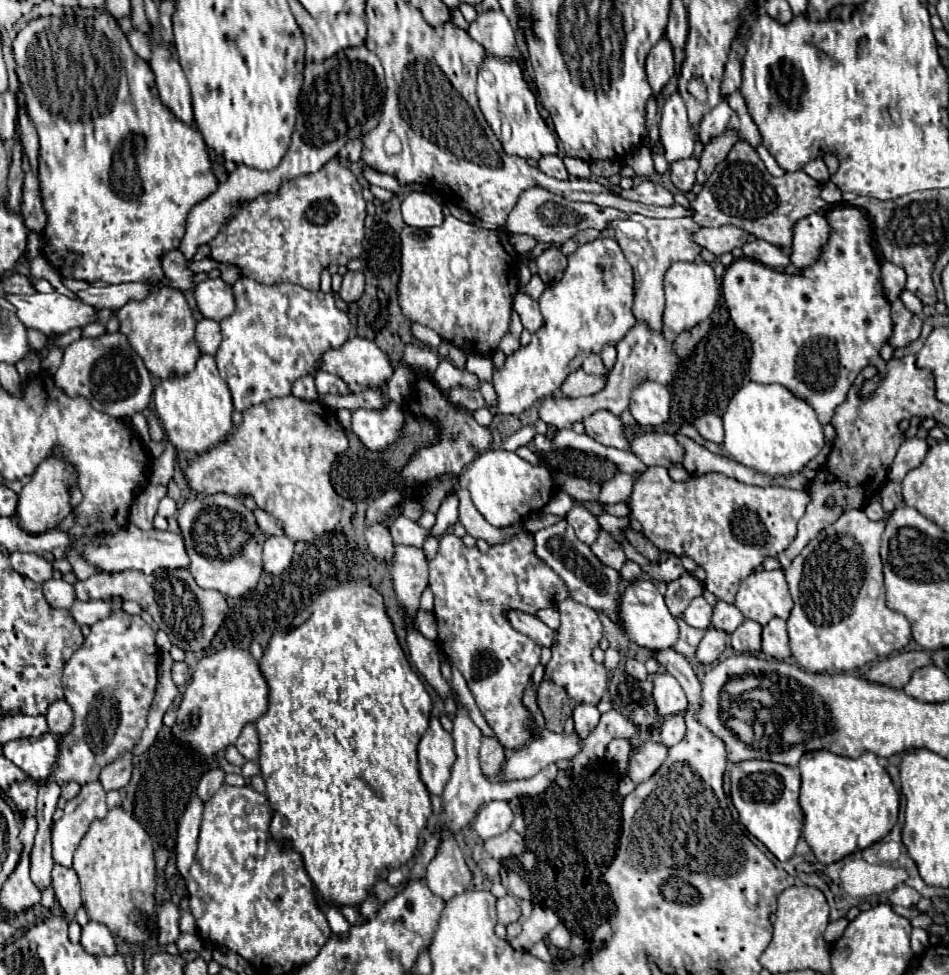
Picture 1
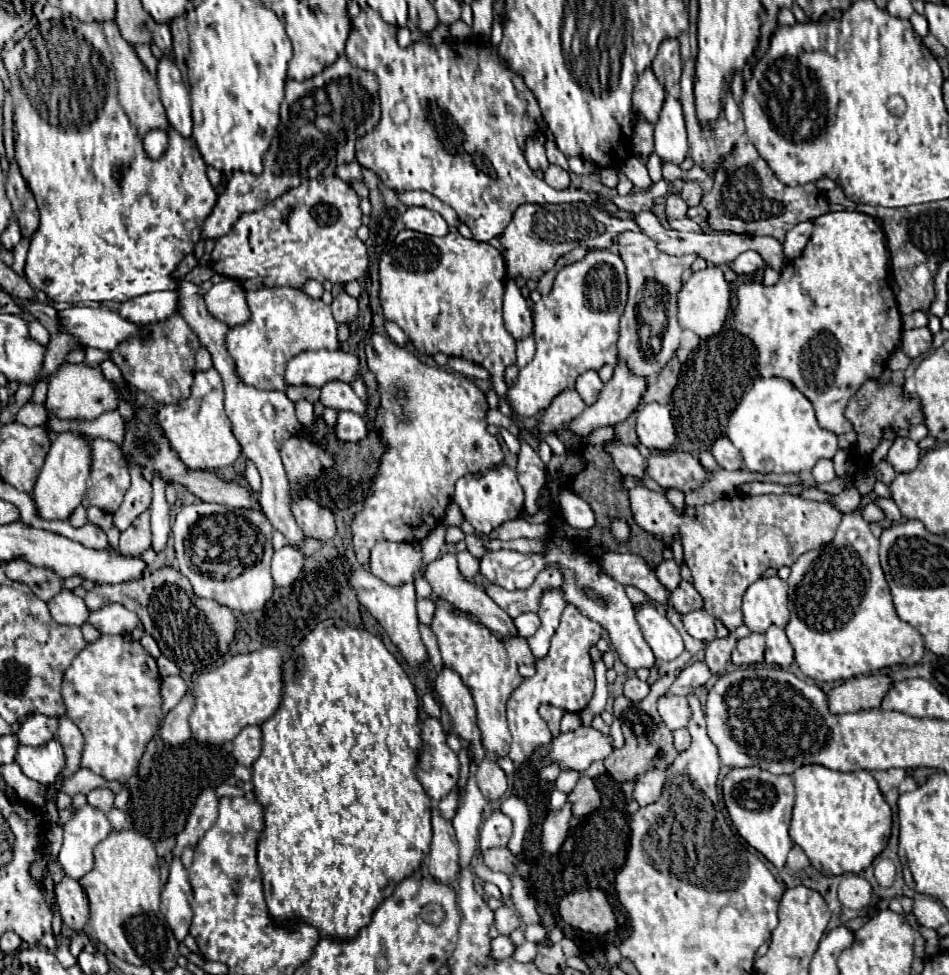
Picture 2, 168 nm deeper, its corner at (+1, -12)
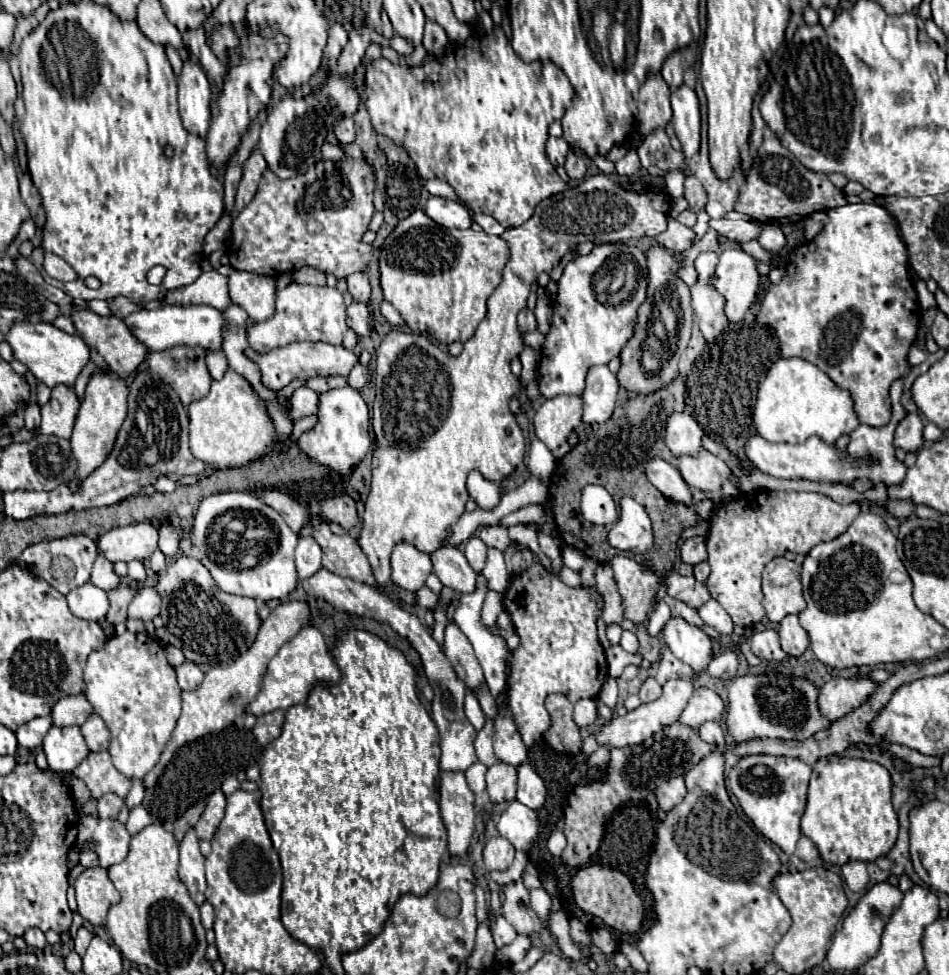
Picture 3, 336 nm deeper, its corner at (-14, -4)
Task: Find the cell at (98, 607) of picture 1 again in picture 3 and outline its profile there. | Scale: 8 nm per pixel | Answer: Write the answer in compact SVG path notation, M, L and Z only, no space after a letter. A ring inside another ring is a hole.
M143 587L129 605L129 617L137 617L141 621L151 621L153 617L159 615L159 607L161 607L159 593L155 593L153 587Z

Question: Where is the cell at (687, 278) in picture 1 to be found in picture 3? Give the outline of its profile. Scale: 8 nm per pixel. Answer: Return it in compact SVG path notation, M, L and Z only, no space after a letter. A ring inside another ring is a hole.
M725 249L719 255L717 271L711 279L713 287L727 299L725 313L729 321L739 323L753 305L759 291L757 263L743 249Z

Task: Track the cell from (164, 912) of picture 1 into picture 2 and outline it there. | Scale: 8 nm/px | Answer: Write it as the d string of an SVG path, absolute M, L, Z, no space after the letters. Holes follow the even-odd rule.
M174 859L172 867L170 867L168 883L162 891L160 911L164 913L178 943L184 941L184 937L188 935L188 927L192 923L192 909L188 903L188 891L190 891L188 873L186 873L182 861Z

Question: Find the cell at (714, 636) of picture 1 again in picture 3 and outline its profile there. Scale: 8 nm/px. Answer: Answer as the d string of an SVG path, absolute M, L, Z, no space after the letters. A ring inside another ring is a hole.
M671 679L663 685L663 695L653 701L653 703L647 703L647 705L641 705L637 707L635 711L629 711L625 717L615 717L611 723L605 723L601 727L601 731L597 731L597 741L601 745L609 745L611 749L613 747L627 747L627 745L637 745L637 743L643 743L645 739L649 739L651 735L655 735L657 731L661 731L663 727L675 723L683 709L687 707L687 701L693 693L693 679L691 681L685 681L685 679Z

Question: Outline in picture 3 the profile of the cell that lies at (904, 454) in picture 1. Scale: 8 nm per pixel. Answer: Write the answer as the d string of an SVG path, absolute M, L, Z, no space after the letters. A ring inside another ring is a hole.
M907 413L895 429L895 447L917 451L923 445L923 419L917 413Z

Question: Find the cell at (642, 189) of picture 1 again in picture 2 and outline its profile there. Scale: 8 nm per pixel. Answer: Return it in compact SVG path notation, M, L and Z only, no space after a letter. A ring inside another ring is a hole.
M684 217L684 219L670 219L668 223L670 223L670 227L676 229L676 231L694 231L694 233L700 231L700 227L698 227L692 219L688 219L688 217Z

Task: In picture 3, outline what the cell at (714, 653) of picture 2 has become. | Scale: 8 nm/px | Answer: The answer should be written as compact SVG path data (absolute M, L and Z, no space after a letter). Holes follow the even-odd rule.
M725 651L725 653L713 657L713 661L711 661L709 667L707 667L707 673L709 673L711 677L721 679L721 681L729 681L729 679L735 677L737 665L739 665L737 655L735 655L733 651Z

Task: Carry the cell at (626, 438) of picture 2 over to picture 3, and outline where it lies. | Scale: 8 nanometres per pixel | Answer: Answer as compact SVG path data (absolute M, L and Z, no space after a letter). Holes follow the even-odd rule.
M681 377L671 381L667 387L661 391L655 391L649 397L631 397L627 401L617 401L617 407L611 415L609 421L601 425L593 425L593 437L589 437L583 445L577 443L565 457L557 461L557 469L553 475L553 487L551 487L551 509L553 517L557 523L557 531L561 539L583 551L587 557L597 559L597 563L607 563L613 555L613 549L607 545L607 529L597 529L597 531L581 531L581 517L579 517L579 495L581 489L587 483L605 483L607 491L615 497L621 499L623 495L633 497L637 503L641 503L647 513L653 513L653 535L655 535L655 571L659 575L665 575L667 571L673 569L675 557L677 557L677 543L679 535L685 527L693 527L697 523L697 513L689 509L687 505L675 503L667 497L663 497L649 481L645 475L645 461L651 457L661 457L675 465L675 455L667 449L663 441L667 417L679 409L683 411L683 399L685 399L685 383ZM629 455L633 455L635 463L629 461Z

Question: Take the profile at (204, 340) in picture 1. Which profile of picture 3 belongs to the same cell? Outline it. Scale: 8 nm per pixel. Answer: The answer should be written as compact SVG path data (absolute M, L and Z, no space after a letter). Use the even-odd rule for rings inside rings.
M209 351L209 353L205 355L205 361L207 361L209 375L211 375L213 379L223 377L223 373L225 373L225 371L227 371L227 367L229 367L223 351Z

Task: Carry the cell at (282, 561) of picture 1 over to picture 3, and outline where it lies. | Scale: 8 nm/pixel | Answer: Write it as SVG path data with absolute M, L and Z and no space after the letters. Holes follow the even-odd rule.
M299 537L299 545L295 549L295 565L299 579L307 579L315 575L323 567L321 557L323 557L321 547L313 537Z

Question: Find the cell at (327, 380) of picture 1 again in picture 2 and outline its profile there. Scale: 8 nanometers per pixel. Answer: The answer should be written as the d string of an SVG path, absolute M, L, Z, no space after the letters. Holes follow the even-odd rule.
M330 381L320 389L320 403L324 407L332 407L336 411L354 411L360 417L366 417L368 407L366 403L352 391L348 383L342 381Z

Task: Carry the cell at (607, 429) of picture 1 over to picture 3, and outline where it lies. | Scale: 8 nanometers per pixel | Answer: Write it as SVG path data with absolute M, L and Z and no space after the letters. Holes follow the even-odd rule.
M651 459L647 463L647 479L671 501L683 503L683 505L693 505L693 495L689 485L683 481L681 473L669 465L663 459Z

